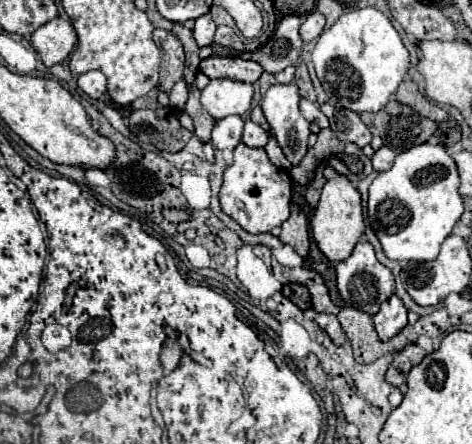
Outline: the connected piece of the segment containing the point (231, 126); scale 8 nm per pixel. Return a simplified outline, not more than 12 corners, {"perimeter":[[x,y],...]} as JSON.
{"perimeter":[[222,117],[210,143],[220,151],[234,149],[242,139],[244,121]]}

